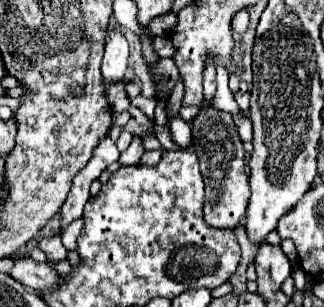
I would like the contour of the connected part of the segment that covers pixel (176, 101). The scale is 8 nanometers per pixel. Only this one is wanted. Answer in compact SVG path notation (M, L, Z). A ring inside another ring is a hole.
M181 77L177 80L177 85L172 91L170 98L167 101L167 114L168 118L179 115L180 108L182 106L182 100L184 95L183 80Z

